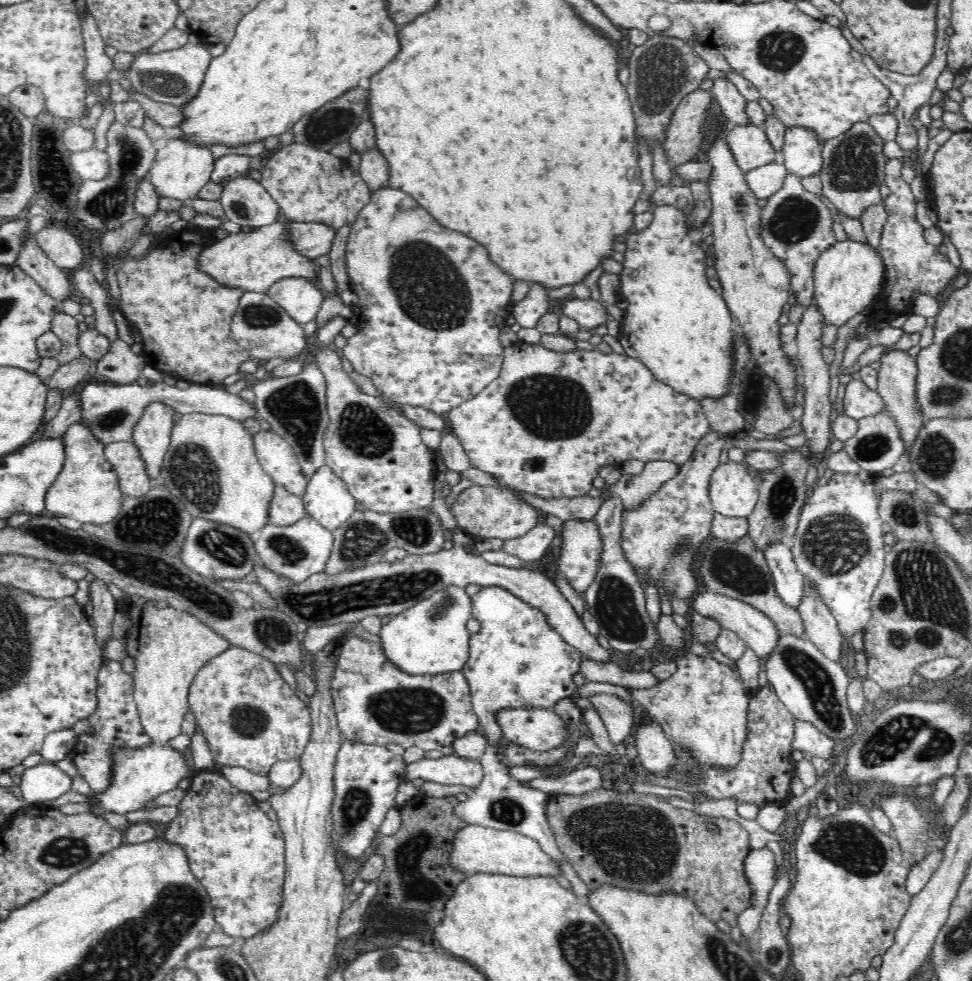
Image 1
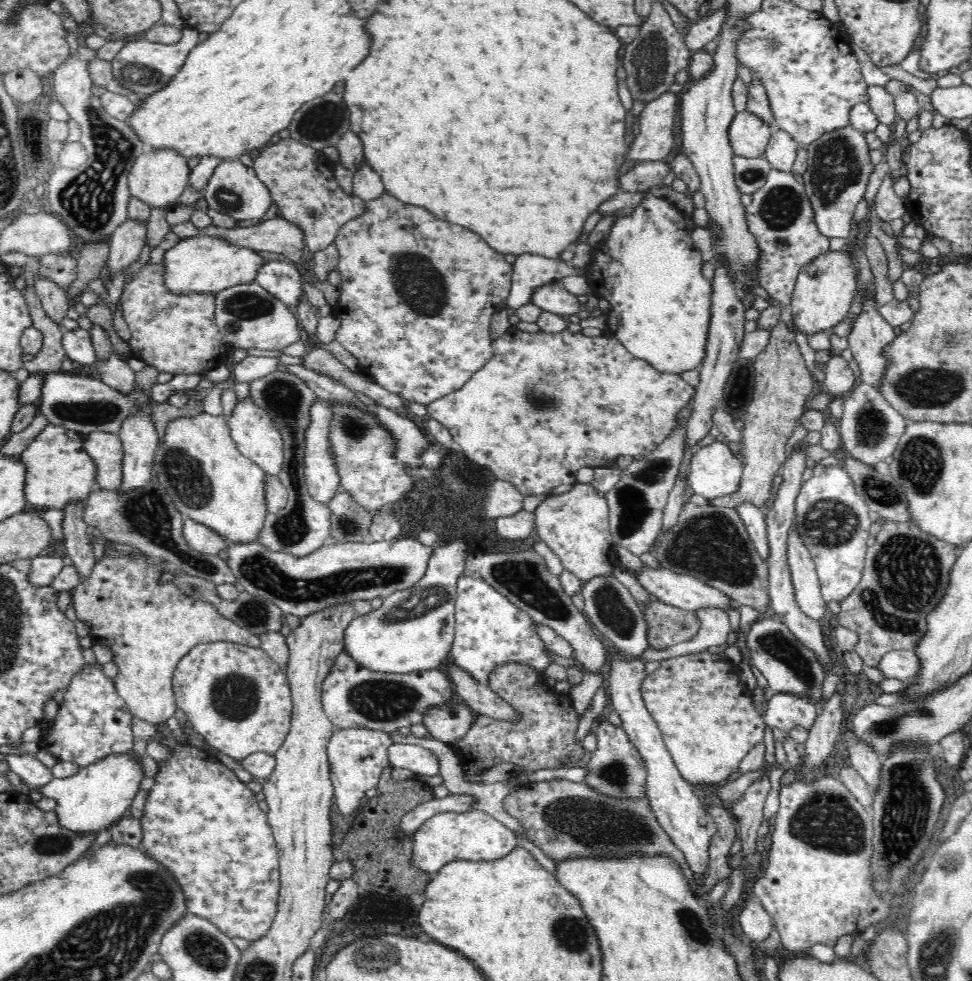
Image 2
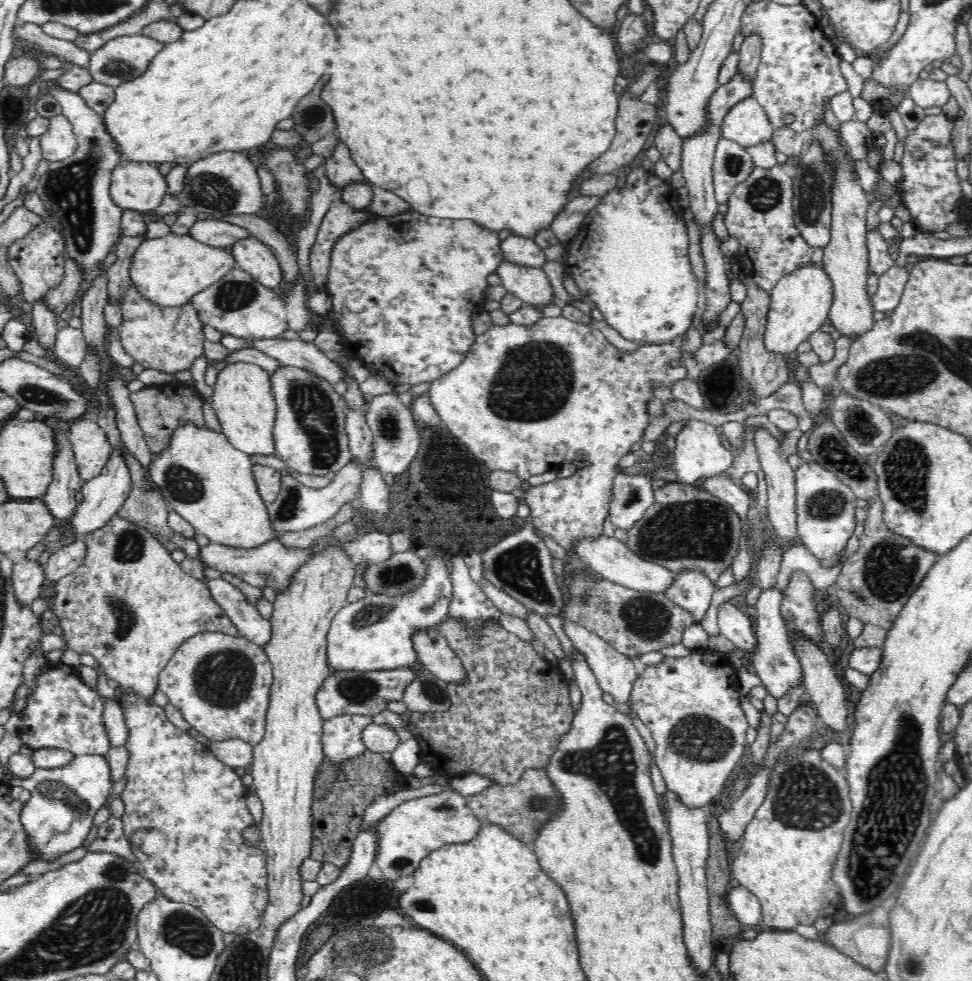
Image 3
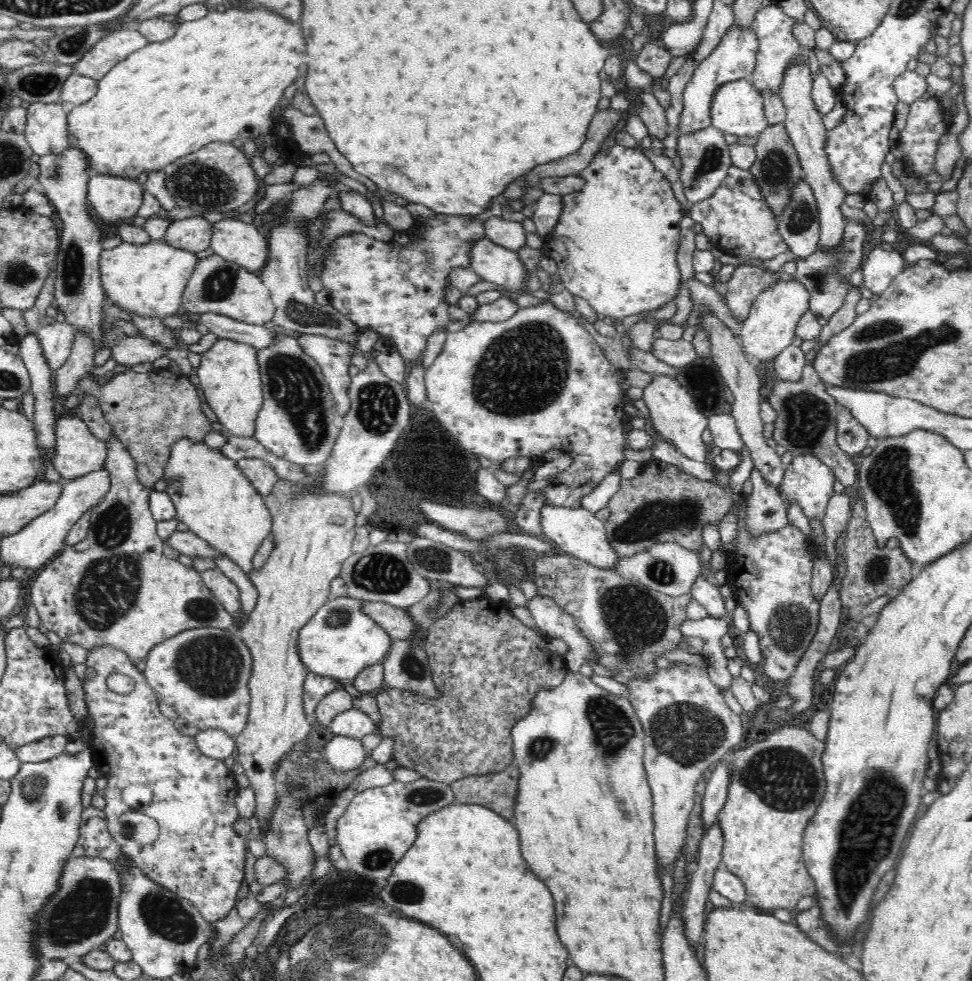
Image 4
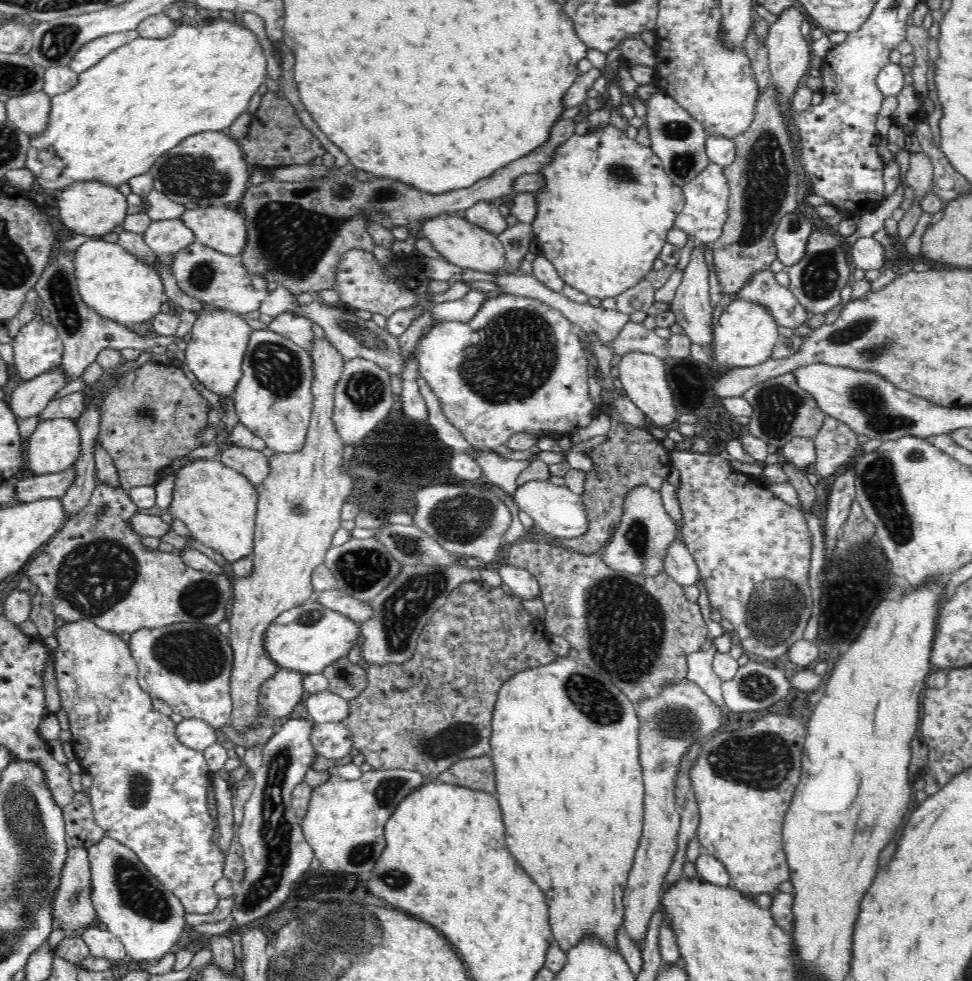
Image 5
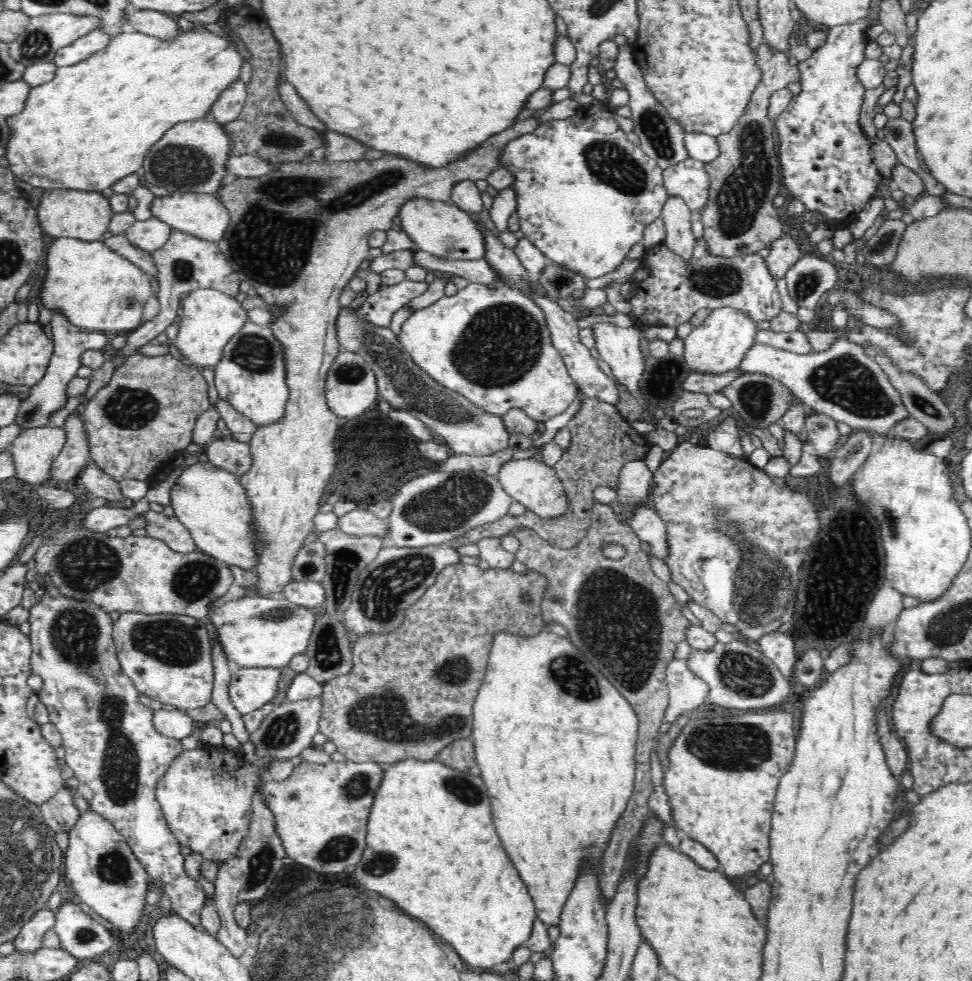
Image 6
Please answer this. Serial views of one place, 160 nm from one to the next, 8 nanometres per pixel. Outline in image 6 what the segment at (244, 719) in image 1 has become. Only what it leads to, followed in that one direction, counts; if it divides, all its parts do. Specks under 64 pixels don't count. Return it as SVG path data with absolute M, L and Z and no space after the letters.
M124 611L112 619L116 657L141 694L184 711L212 702L212 642L204 619L140 611Z

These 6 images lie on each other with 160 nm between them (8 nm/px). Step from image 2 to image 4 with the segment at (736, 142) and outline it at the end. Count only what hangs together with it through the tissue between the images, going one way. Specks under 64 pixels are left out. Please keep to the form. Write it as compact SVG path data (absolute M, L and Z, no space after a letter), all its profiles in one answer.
M738 77L724 81L713 90L709 102L709 117L711 126L717 128L729 138L746 136L754 138L768 125L763 111L763 98L760 90L752 83L750 78Z

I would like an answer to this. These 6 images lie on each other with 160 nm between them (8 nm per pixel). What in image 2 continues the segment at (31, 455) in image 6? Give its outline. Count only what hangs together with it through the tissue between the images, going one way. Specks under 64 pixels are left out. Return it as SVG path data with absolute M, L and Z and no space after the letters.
M93 431L84 438L82 448L95 466L93 477L97 488L114 490L121 479L121 460L124 458L118 434Z

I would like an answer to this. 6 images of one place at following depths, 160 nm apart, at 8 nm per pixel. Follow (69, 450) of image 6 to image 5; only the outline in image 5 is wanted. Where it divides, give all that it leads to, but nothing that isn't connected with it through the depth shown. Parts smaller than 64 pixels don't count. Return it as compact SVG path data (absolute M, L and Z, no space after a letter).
M70 465L60 472L36 477L22 475L13 481L16 488L15 499L33 501L61 497L76 478L76 467Z

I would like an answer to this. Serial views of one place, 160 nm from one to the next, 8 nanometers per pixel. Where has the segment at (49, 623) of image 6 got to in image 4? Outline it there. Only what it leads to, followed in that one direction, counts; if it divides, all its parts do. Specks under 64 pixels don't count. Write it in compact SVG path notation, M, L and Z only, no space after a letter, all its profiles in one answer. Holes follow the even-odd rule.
M105 642L88 648L84 662L94 668L96 675L90 680L80 679L80 688L84 692L86 716L90 716L92 722L89 737L91 759L102 776L106 777L106 788L101 791L109 835L120 847L124 858L130 858L148 878L192 903L208 923L216 922L228 916L229 908L237 903L237 892L245 877L246 841L234 829L234 822L241 818L234 801L239 789L234 774L224 761L204 756L197 749L192 736L182 734L172 719L160 713L156 693L148 686L144 674L128 654ZM112 673L130 676L134 680L134 690L119 694L108 689L106 679ZM131 783L144 784L152 792L150 802L140 804L133 810L121 797L122 790Z

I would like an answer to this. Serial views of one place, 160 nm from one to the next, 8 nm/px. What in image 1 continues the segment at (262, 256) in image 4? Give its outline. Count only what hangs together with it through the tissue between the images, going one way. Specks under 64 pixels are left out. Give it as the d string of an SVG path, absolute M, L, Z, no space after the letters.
M306 277L279 278L267 288L266 293L302 325L316 318L324 301L316 284Z

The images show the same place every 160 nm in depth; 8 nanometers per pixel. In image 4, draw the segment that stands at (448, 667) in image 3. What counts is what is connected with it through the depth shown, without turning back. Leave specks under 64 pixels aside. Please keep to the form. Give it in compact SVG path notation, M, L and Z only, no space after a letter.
M365 600L361 602L359 611L374 621L388 636L400 639L413 639L413 624L405 615L404 609L391 604Z

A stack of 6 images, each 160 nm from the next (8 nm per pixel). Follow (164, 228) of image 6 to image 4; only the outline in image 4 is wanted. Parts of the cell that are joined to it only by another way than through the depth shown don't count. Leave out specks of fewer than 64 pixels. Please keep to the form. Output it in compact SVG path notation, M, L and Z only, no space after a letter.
M202 216L172 221L159 238L165 245L197 253L209 247L210 222Z

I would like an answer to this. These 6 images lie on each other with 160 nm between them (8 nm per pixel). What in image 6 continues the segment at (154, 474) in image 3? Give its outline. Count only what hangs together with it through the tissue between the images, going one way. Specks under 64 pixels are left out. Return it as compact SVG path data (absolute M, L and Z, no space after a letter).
M209 462L186 466L170 490L170 500L174 514L189 530L196 548L229 567L256 569L263 538L259 538L255 511L237 475Z

